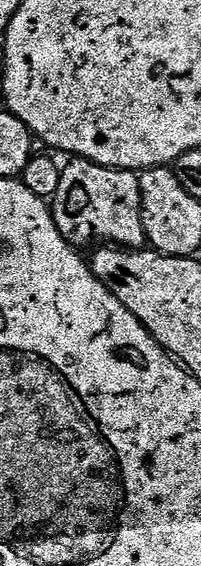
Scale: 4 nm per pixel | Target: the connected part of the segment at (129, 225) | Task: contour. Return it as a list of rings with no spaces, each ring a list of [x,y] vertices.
[[[72,160],[62,170],[62,184],[50,209],[52,218],[58,224],[58,232],[71,245],[83,248],[87,242],[111,244],[117,248],[140,248],[145,245],[144,218],[142,217],[142,196],[140,195],[139,177],[131,170],[111,170],[109,166],[100,166],[97,162]]]

